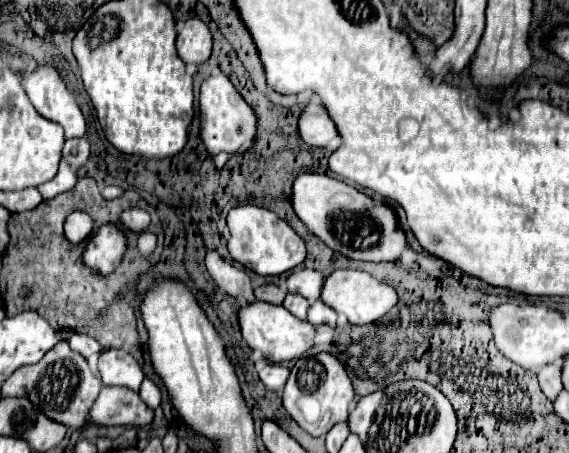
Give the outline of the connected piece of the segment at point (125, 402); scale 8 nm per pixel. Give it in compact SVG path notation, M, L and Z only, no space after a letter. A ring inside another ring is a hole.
M104 386L90 418L74 434L80 436L86 428L108 428L108 426L146 426L152 422L154 412L140 400L138 392L124 386Z

